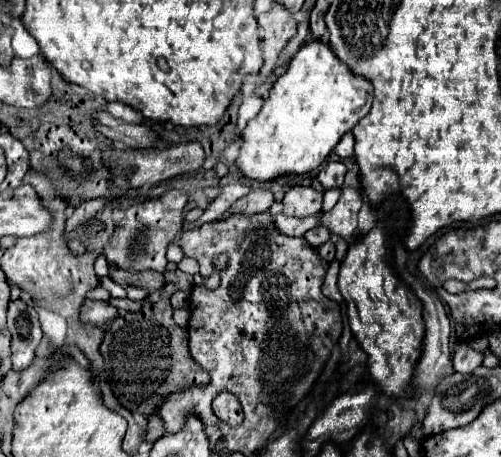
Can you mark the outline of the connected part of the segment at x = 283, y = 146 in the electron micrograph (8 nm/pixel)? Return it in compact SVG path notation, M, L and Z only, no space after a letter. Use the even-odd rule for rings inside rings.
M309 41L287 63L287 71L273 83L257 117L241 131L243 145L237 165L245 177L267 181L287 173L305 175L317 169L339 139L363 119L373 101L373 85L355 75L333 53L327 41Z

